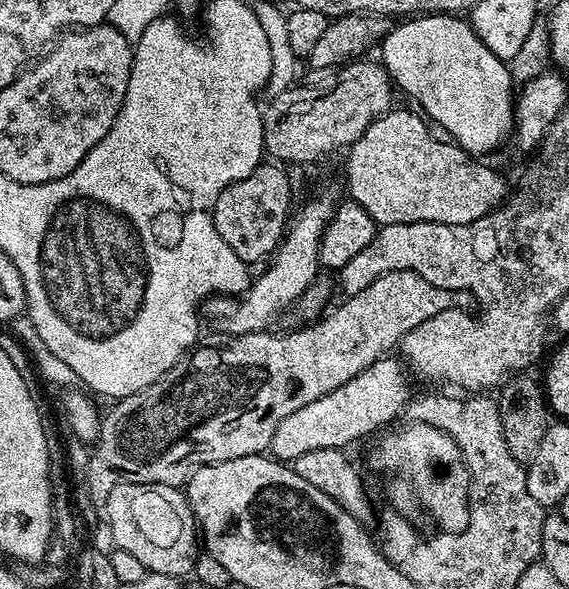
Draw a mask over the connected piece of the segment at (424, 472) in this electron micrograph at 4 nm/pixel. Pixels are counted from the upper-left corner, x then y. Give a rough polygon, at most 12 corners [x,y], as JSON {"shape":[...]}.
{"shape":[[425,422],[382,433],[370,464],[392,505],[421,502],[438,531],[469,523],[469,469]]}

